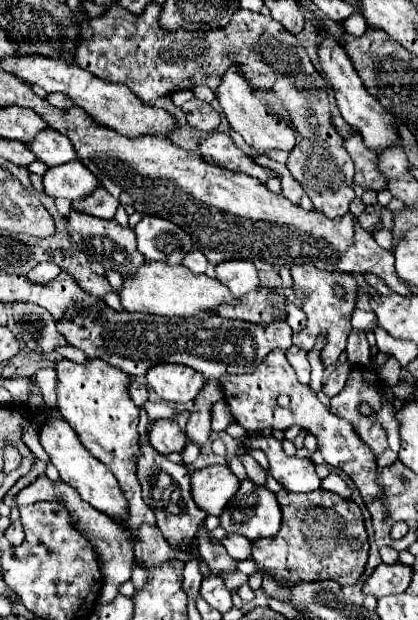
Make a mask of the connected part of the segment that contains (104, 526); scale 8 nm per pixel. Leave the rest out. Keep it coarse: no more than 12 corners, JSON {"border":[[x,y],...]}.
{"border":[[45,475],[17,495],[19,505],[57,501],[99,555],[111,603],[131,579],[131,531],[79,499],[73,487]]}

